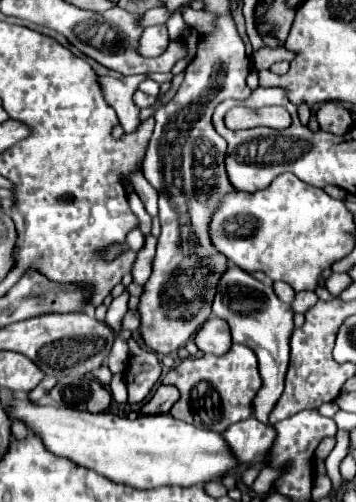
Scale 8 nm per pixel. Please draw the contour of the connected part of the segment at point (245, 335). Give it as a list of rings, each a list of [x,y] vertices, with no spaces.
[[[231,265],[229,271],[221,277],[221,283],[217,287],[217,295],[213,301],[213,315],[227,321],[231,327],[233,343],[241,343],[249,347],[259,361],[259,375],[263,379],[261,391],[255,395],[253,409],[255,419],[261,423],[267,423],[269,411],[275,407],[277,399],[283,391],[283,381],[289,365],[289,339],[293,333],[293,309],[291,305],[283,303],[271,285],[265,285],[245,273],[243,269]]]

